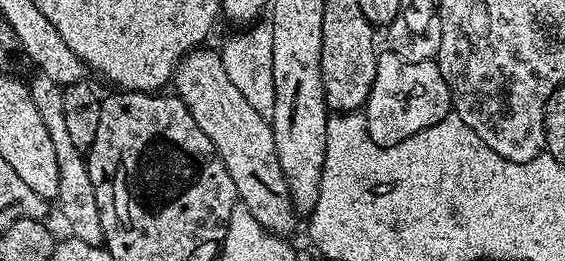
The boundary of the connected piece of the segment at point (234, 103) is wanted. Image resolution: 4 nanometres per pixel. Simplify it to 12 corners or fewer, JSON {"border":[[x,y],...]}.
{"border":[[200,46],[174,95],[225,162],[238,203],[286,237],[297,213],[268,117]]}

